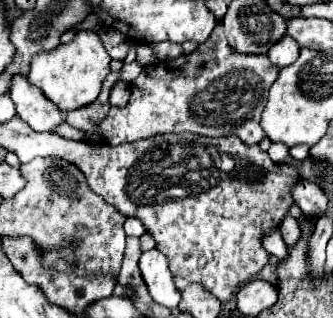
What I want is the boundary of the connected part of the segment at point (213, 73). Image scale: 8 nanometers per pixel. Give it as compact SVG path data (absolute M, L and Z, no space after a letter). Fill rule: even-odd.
M222 23L216 25L212 37L190 55L178 59L148 65L142 69L138 79L132 83L132 95L126 107L112 107L108 117L100 123L100 131L110 145L132 143L138 139L148 139L160 133L198 133L206 137L228 137L236 135L246 145L258 145L266 135L260 127L260 115L268 101L268 91L278 79L278 67L268 63L266 55L242 55L228 47Z

